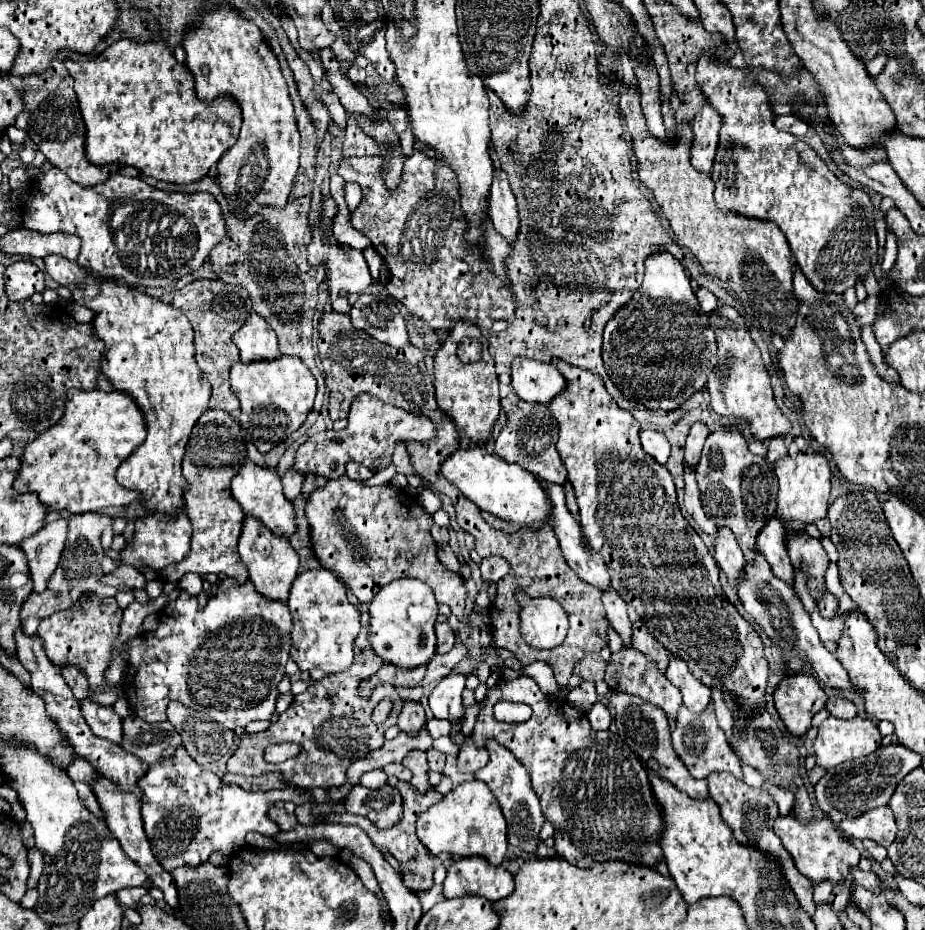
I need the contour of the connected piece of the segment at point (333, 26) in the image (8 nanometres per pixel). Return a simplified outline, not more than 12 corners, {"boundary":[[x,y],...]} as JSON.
{"boundary":[[328,2],[322,8],[321,21],[333,34],[341,26]]}

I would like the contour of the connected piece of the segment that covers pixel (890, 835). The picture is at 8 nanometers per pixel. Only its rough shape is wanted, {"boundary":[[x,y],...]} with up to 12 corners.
{"boundary":[[878,807],[838,827],[852,839],[888,847],[896,837],[890,807]]}

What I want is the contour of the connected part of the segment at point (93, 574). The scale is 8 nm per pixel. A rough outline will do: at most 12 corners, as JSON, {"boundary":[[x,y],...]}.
{"boundary":[[70,517],[60,565],[44,593],[20,607],[20,627],[36,633],[42,619],[102,583],[102,531],[114,517]]}

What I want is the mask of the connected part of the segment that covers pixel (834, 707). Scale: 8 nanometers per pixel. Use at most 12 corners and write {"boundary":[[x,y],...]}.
{"boundary":[[830,695],[826,709],[840,719],[856,717],[856,707],[844,697]]}

